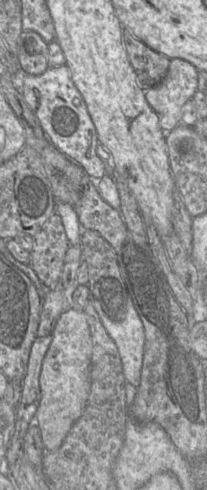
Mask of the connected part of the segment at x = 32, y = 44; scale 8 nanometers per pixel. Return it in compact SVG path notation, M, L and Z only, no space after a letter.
M24 31L18 41L18 65L25 74L41 75L48 66L48 44L35 31Z

